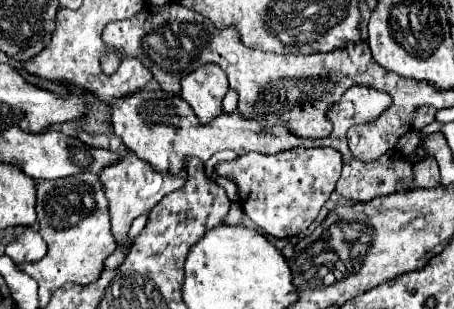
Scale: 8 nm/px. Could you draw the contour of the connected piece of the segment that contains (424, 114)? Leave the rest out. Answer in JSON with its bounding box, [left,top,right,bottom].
[412,106,436,130]

